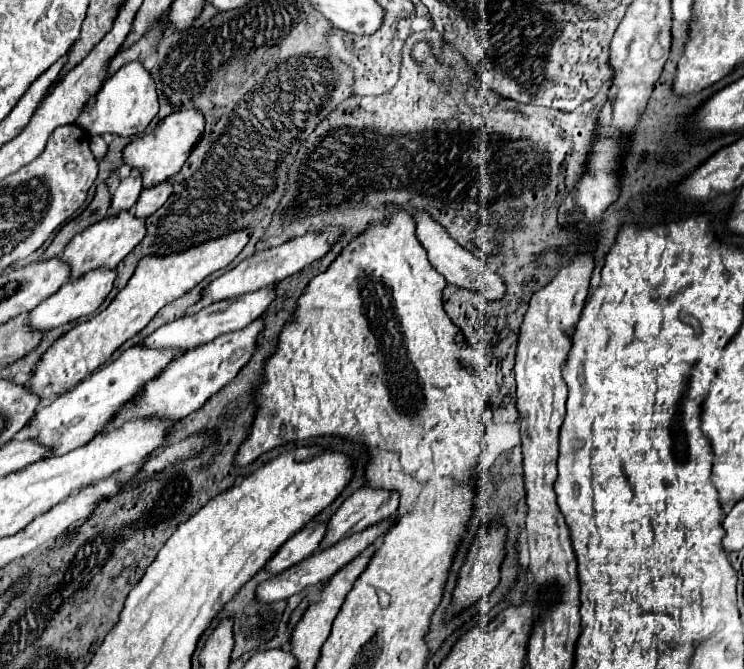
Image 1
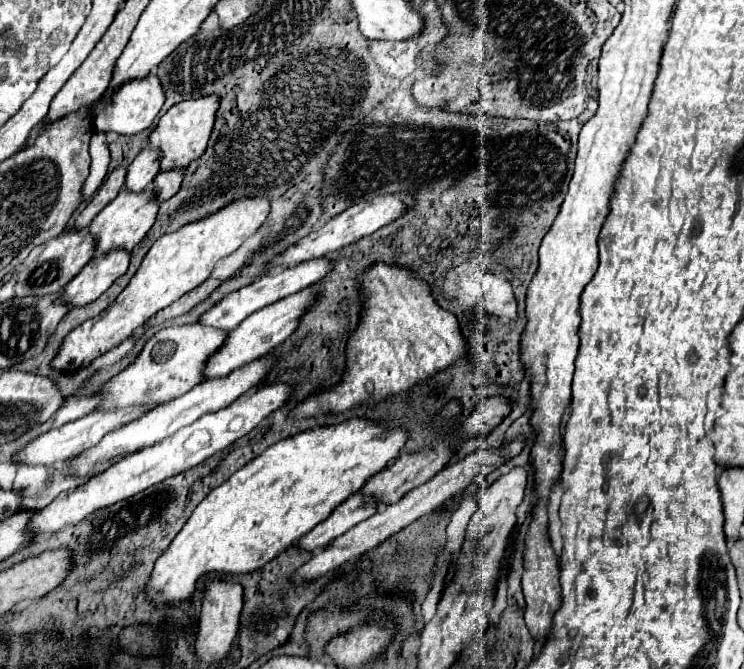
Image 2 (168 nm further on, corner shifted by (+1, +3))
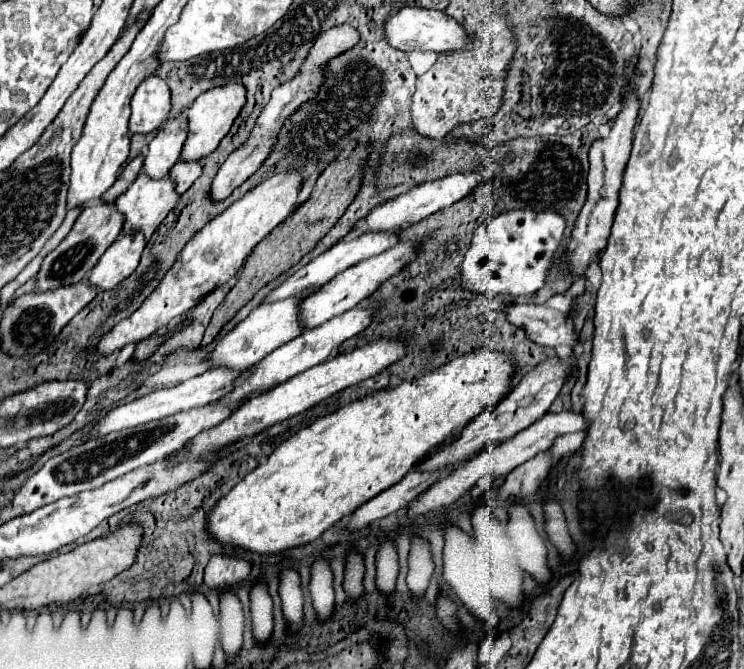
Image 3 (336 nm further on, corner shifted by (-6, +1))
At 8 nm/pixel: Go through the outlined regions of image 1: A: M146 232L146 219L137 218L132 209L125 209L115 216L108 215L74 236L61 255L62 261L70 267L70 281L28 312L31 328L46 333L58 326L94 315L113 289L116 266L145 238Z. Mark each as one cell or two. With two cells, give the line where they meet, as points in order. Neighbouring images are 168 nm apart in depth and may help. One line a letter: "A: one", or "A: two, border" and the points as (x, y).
A: two, border (115, 269), (100, 266), (70, 281)

